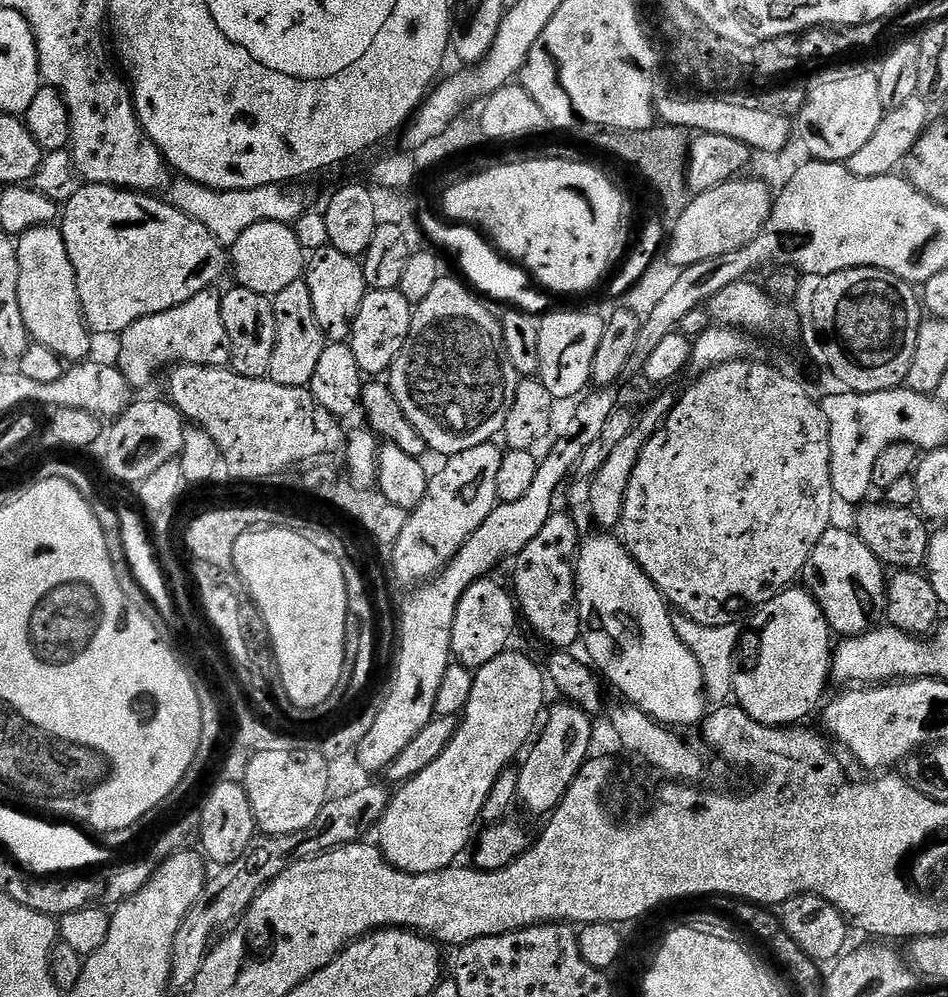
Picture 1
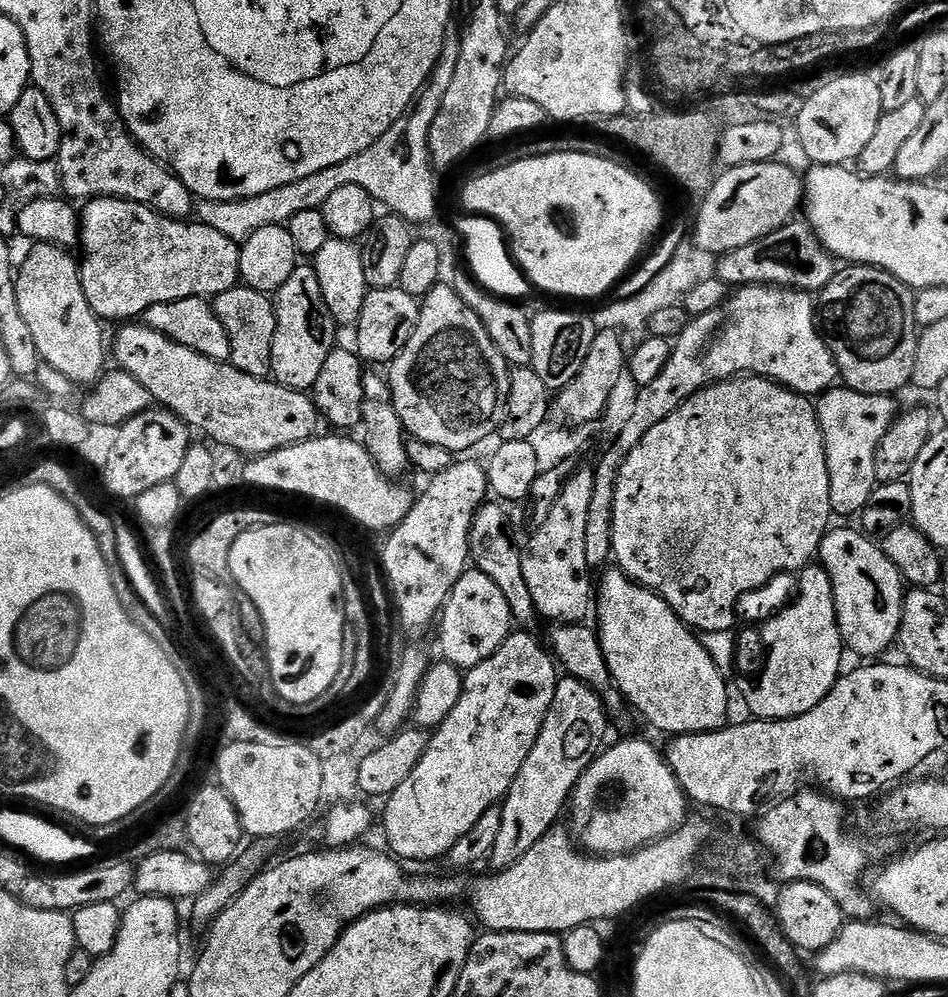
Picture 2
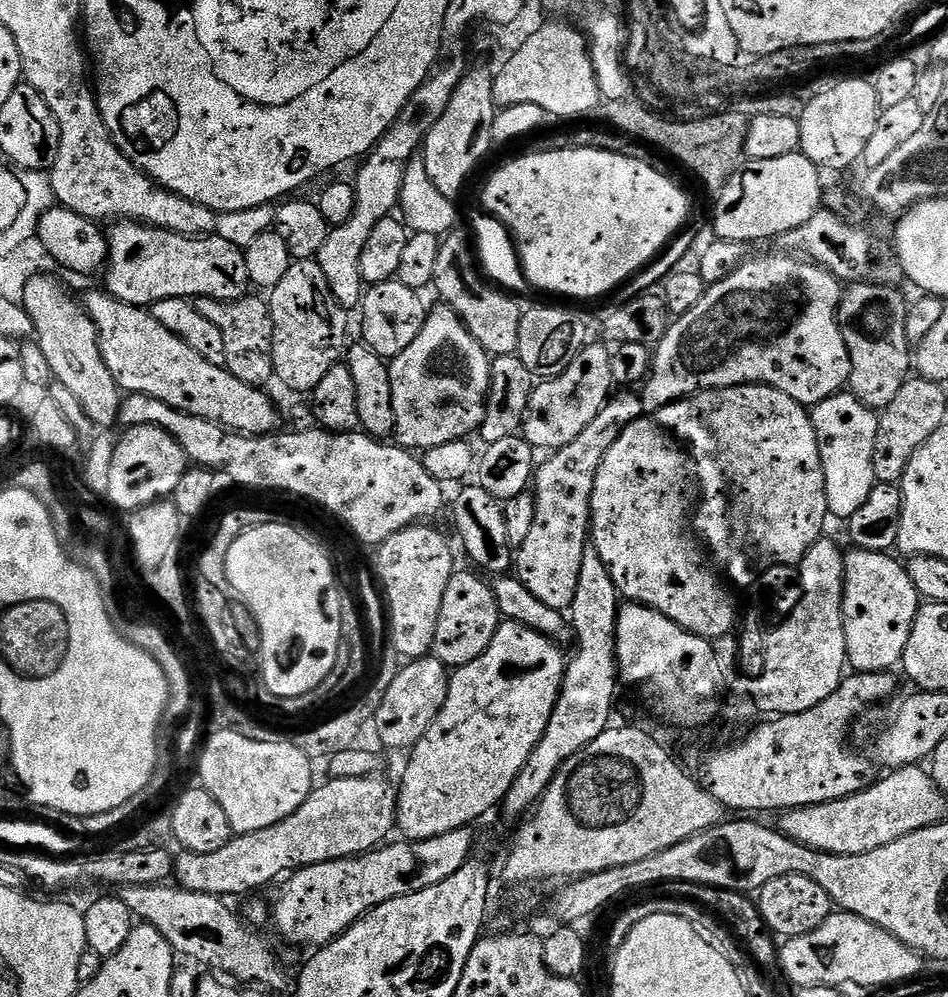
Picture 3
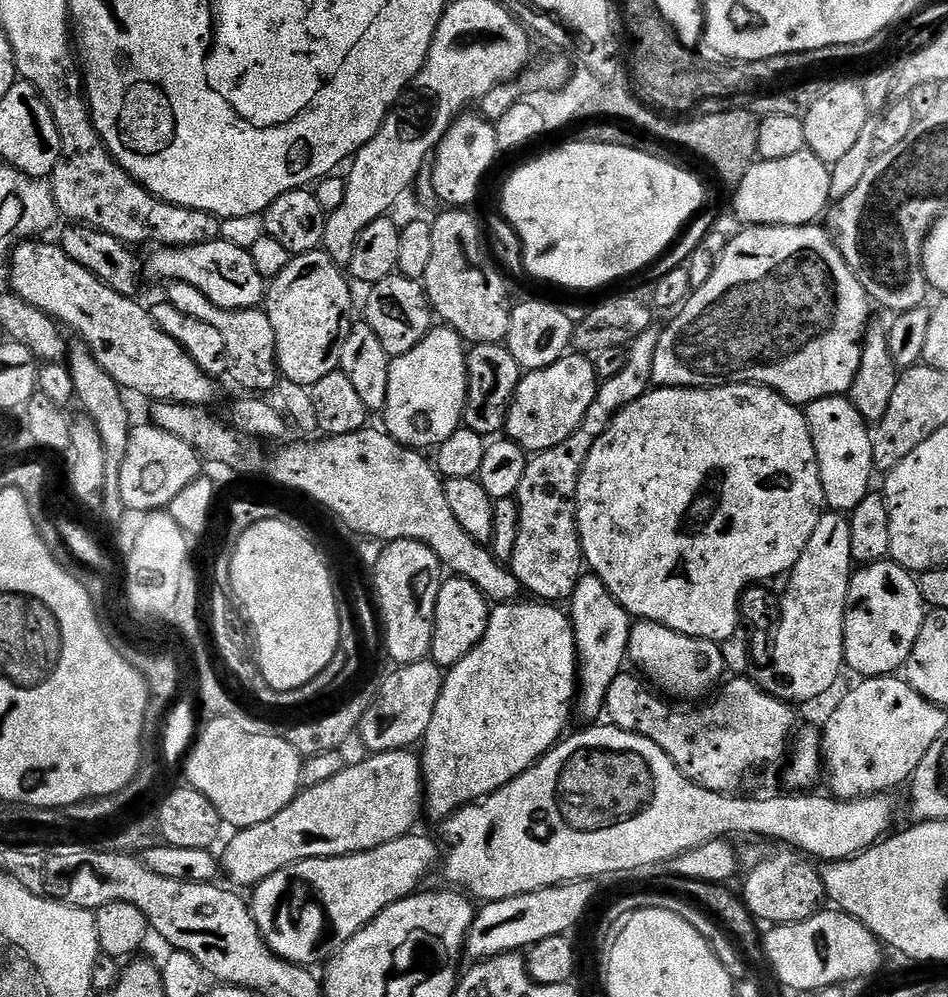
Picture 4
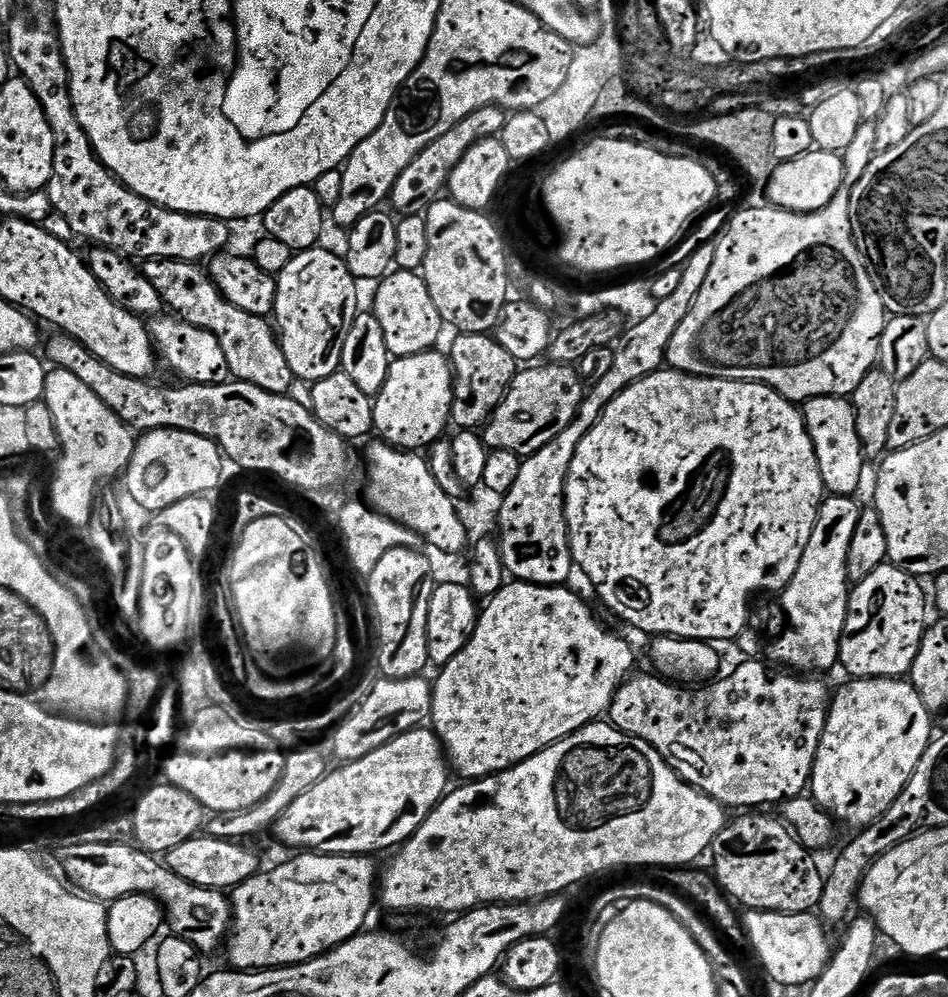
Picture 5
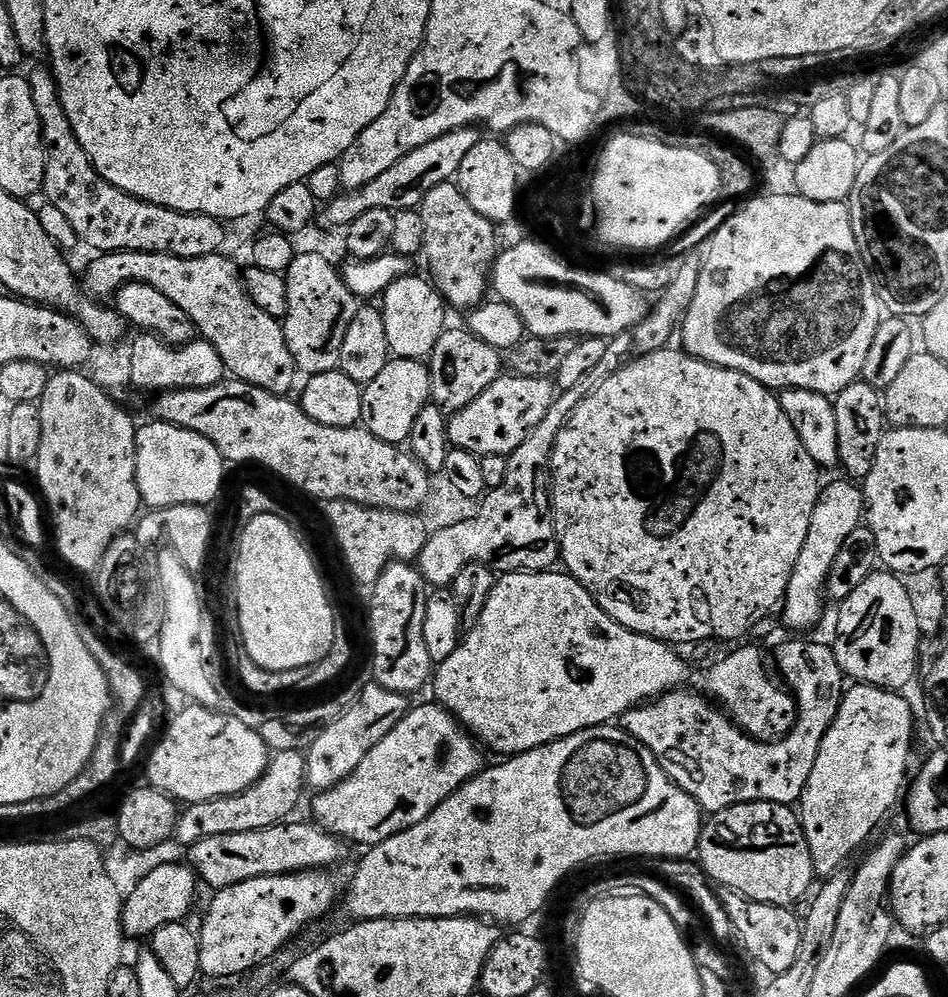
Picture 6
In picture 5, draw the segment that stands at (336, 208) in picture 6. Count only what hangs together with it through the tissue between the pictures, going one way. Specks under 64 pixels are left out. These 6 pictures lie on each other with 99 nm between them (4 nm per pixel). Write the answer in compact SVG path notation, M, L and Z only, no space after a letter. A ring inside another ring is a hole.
M491 104L474 110L474 114L462 118L462 122L458 122L458 126L450 126L450 130L446 130L446 134L442 134L442 138L434 138L434 142L430 142L430 146L426 146L426 150L422 150L422 154L418 154L418 158L414 158L414 162L410 162L410 166L406 166L406 170L402 170L402 174L398 174L398 182L394 182L390 197L391 211L400 216L414 216L423 213L428 205L447 189L450 174L454 170L454 166L458 166L458 162L462 162L466 150L470 150L470 146L483 140L497 139L504 129L505 119L505 109Z

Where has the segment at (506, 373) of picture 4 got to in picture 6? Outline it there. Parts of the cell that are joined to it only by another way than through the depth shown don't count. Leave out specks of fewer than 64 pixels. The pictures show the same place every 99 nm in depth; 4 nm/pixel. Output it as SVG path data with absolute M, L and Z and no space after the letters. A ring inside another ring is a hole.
M445 327L427 361L428 373L432 375L431 403L437 404L445 414L466 410L476 398L494 386L506 368L505 357L504 360L500 357L503 356L501 349L482 342L482 338L468 331L467 327L452 327Z

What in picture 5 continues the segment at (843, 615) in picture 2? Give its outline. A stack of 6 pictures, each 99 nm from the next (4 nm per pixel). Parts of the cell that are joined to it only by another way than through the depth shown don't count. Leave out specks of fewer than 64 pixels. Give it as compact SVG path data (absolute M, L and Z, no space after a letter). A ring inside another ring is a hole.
M884 563L870 574L861 584L851 589L848 597L848 613L844 623L844 633L840 639L839 667L845 668L852 678L873 680L874 678L886 678L895 680L904 678L911 673L914 666L914 658L918 658L918 646L922 646L924 630L929 623L928 608L930 612L930 600L924 597L920 589L921 581L909 572L903 572L901 568L895 568L893 564Z

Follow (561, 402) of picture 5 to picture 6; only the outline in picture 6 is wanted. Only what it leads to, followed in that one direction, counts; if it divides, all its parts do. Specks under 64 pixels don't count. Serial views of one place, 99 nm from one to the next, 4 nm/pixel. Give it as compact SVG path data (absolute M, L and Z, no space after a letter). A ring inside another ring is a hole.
M501 374L494 382L494 386L490 386L490 390L486 390L486 394L476 398L466 410L451 413L448 421L449 445L452 448L473 452L475 456L481 458L485 456L509 457L514 450L518 450L518 446L522 446L522 442L526 442L526 438L530 438L530 434L542 422L542 418L546 418L546 414L550 414L550 408L556 401L557 395L558 389L551 379L543 380L515 374Z

